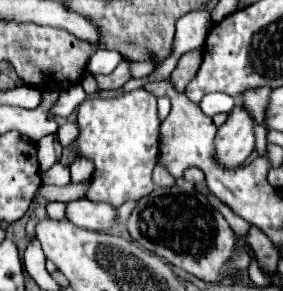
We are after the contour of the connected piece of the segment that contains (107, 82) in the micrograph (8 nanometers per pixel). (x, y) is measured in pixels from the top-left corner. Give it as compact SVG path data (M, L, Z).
M128 61L122 63L114 73L110 75L94 75L96 77L96 83L100 85L100 91L106 91L106 89L120 89L128 79L130 79L130 69L128 69Z

